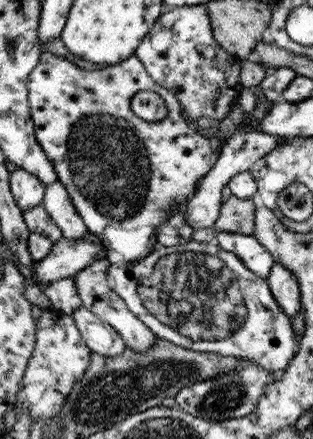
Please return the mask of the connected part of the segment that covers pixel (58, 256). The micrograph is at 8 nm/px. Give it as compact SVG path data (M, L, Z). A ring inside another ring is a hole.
M88 231L81 239L61 237L52 245L51 251L37 260L28 271L39 279L43 286L51 281L72 277L92 261L105 260L106 251L98 236Z

